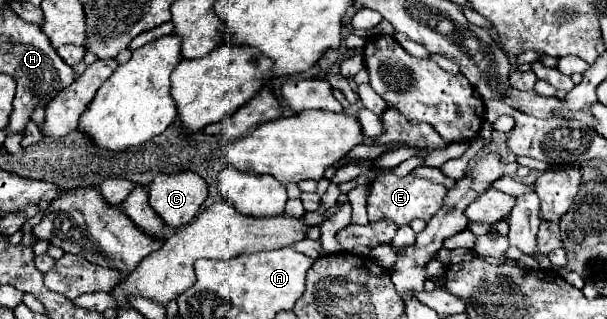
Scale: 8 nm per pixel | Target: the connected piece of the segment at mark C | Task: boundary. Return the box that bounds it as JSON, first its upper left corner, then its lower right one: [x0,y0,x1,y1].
[149,171,207,229]

